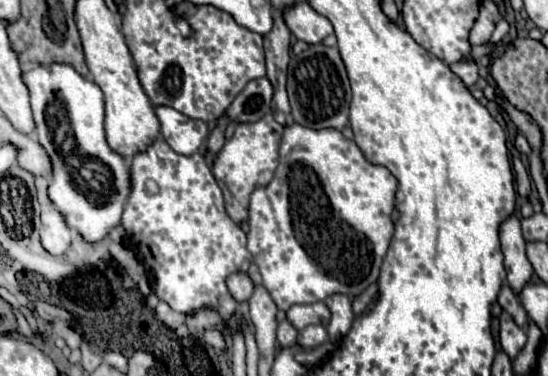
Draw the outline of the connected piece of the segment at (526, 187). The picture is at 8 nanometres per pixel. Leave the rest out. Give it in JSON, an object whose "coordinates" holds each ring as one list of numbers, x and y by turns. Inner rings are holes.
{"coordinates":[[512,157,512,166,515,174,516,192,522,197,527,197,531,191,531,179,519,157]]}

